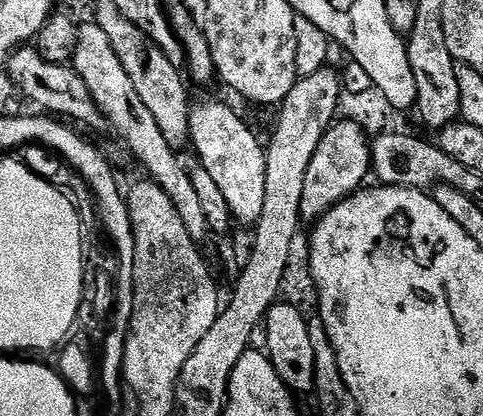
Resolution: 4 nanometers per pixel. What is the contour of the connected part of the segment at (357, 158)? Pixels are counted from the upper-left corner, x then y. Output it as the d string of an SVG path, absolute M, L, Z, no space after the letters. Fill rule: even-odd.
M338 120L327 130L316 148L316 156L312 156L312 164L308 164L308 172L304 172L304 196L300 199L303 223L317 222L336 204L363 189L362 181L372 174L371 145L371 139L359 123Z

